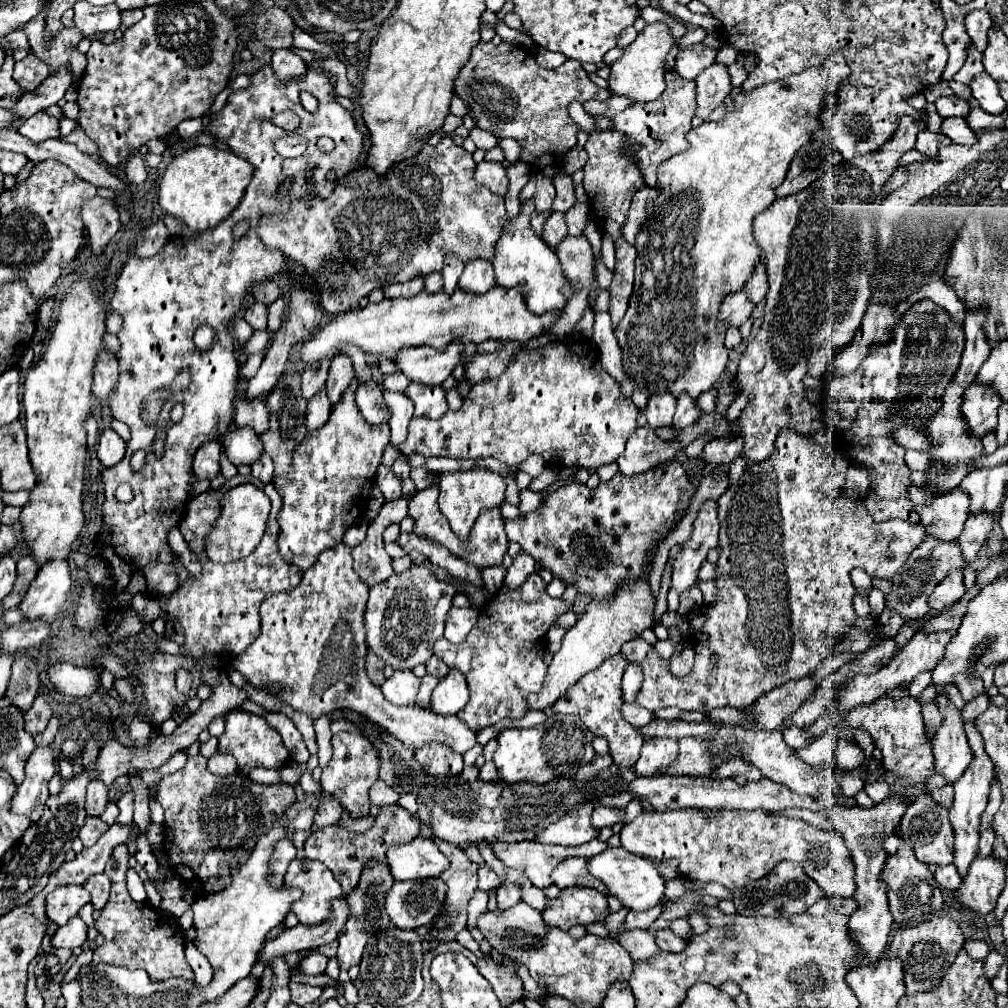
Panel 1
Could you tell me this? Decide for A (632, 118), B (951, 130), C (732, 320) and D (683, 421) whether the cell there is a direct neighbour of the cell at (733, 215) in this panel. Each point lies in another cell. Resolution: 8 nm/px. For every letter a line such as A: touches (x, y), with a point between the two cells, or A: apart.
A: touches (673, 155)
B: apart
C: touches (721, 305)
D: touches (687, 395)

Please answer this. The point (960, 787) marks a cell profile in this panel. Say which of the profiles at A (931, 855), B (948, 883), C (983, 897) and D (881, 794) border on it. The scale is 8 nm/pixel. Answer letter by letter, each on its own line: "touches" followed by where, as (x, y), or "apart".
A: touches (953, 834)
B: touches (958, 870)
C: touches (968, 866)
D: apart

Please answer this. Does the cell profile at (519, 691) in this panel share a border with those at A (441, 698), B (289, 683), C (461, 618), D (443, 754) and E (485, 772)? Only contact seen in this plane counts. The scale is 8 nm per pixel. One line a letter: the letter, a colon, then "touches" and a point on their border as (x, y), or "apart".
A: touches (467, 686)
B: touches (464, 723)
C: touches (471, 629)
D: apart
E: apart

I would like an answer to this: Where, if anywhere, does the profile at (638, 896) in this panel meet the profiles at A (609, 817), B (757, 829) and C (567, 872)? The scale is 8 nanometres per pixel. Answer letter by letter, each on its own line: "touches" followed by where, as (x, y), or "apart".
A: apart
B: touches (636, 854)
C: touches (595, 877)

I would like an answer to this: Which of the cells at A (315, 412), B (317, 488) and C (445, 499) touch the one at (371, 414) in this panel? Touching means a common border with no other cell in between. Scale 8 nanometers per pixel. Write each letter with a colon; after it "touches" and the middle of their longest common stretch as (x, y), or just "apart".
A: apart
B: touches (360, 412)
C: apart

